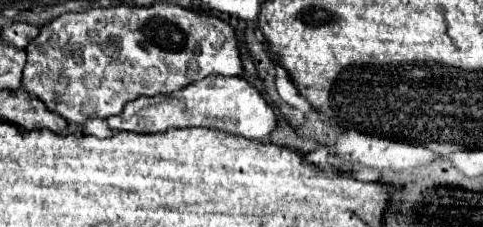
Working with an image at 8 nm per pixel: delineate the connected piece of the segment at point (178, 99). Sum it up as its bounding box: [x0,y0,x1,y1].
[107,76,277,140]

